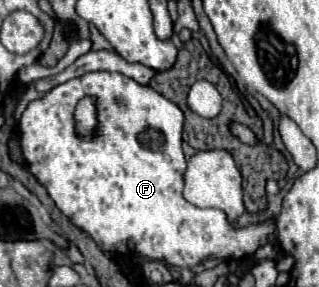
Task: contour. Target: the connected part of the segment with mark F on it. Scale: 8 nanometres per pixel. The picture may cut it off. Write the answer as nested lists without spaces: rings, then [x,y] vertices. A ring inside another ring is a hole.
[[[88,72],[80,78],[72,78],[64,84],[58,84],[54,86],[50,92],[46,92],[42,98],[36,98],[32,100],[26,110],[22,112],[20,116],[20,122],[18,122],[18,128],[20,128],[20,146],[22,146],[22,154],[24,154],[24,161],[28,162],[28,168],[30,172],[38,178],[38,182],[48,190],[50,198],[56,202],[56,206],[60,208],[60,212],[64,216],[68,216],[80,230],[88,232],[94,242],[98,244],[114,244],[116,238],[126,238],[126,240],[132,240],[136,244],[136,250],[146,256],[146,258],[152,258],[152,260],[166,260],[168,264],[172,266],[178,266],[178,268],[194,268],[196,264],[200,264],[202,260],[206,260],[208,256],[216,256],[216,258],[244,258],[248,254],[252,254],[258,246],[266,244],[270,240],[270,234],[274,232],[274,222],[264,222],[264,224],[258,224],[258,226],[248,226],[248,228],[234,228],[228,220],[226,220],[226,214],[218,208],[198,208],[190,202],[184,200],[182,196],[182,174],[184,174],[184,168],[186,168],[186,158],[184,158],[184,152],[182,152],[182,110],[170,102],[168,98],[164,98],[160,92],[152,90],[150,86],[142,86],[138,84],[136,80],[132,78],[126,78],[118,72]],[[86,96],[92,96],[96,100],[96,128],[94,128],[94,134],[92,136],[82,136],[76,132],[76,118],[74,118],[74,110],[76,110],[76,104],[86,98]]]

